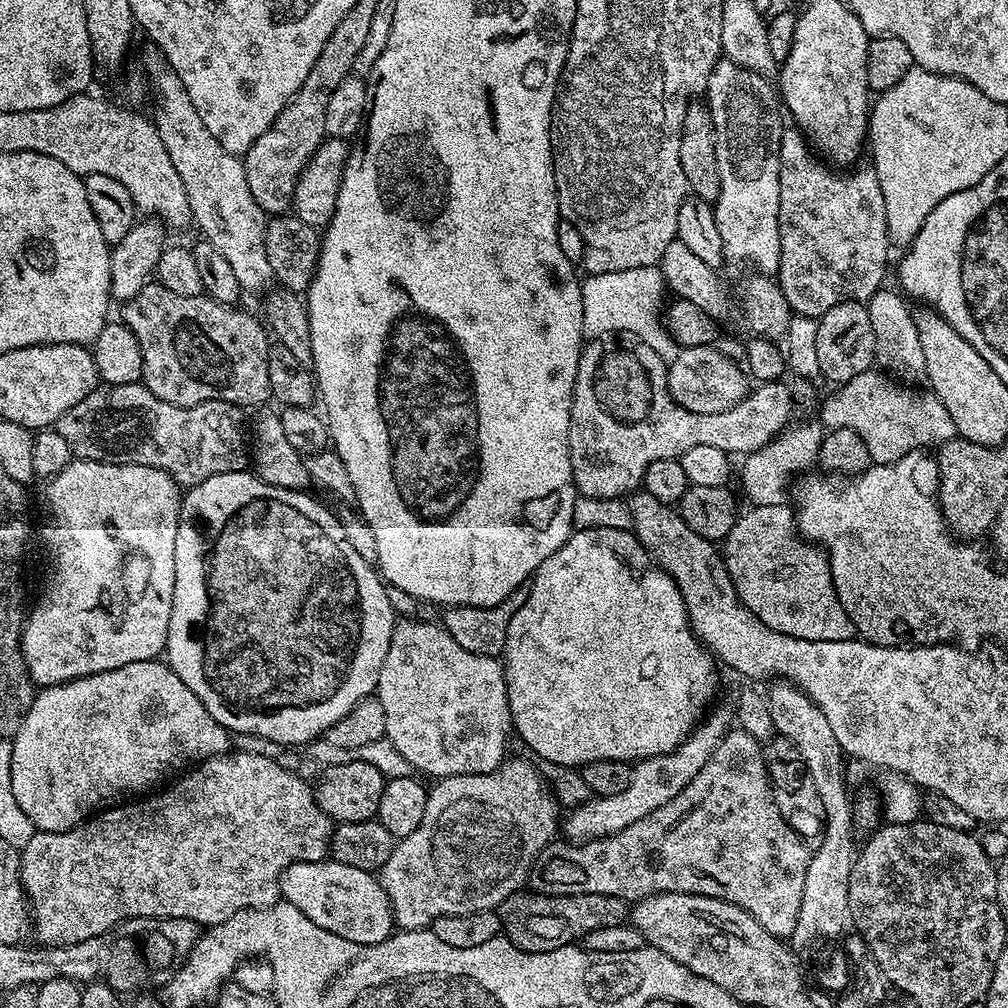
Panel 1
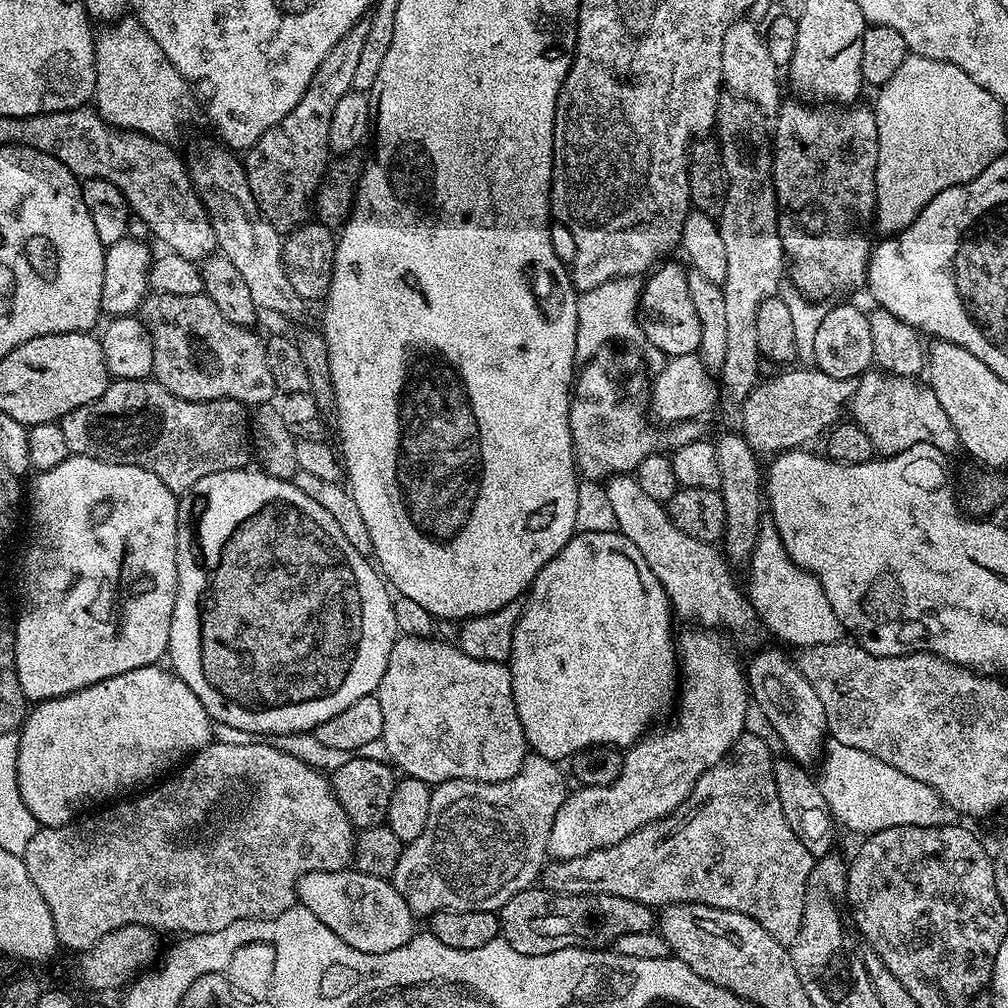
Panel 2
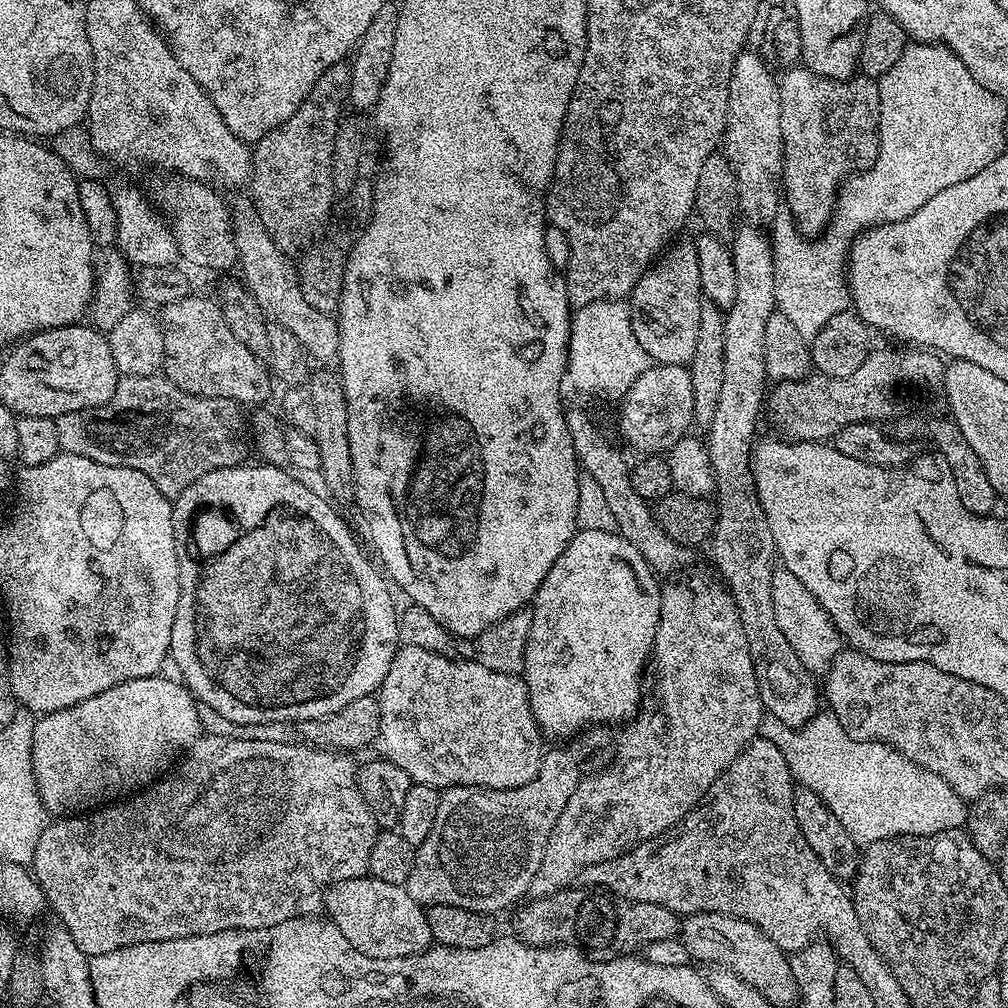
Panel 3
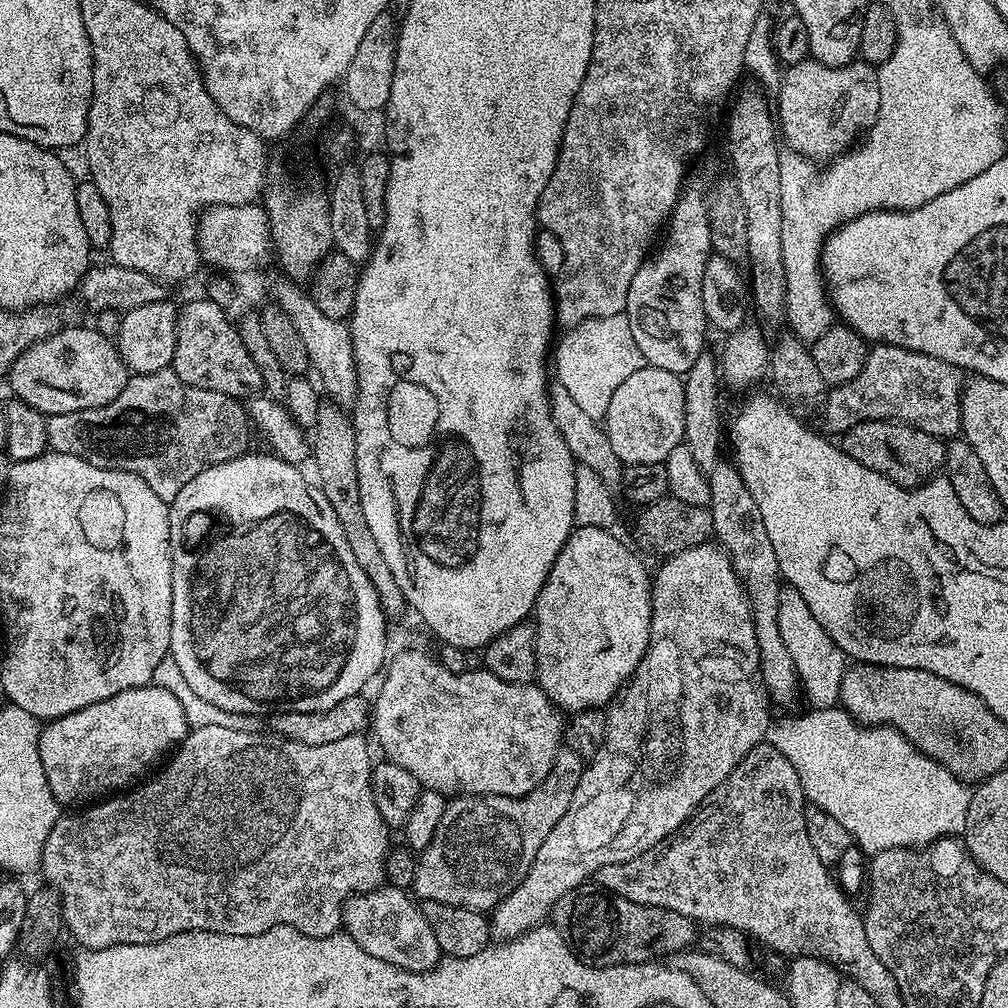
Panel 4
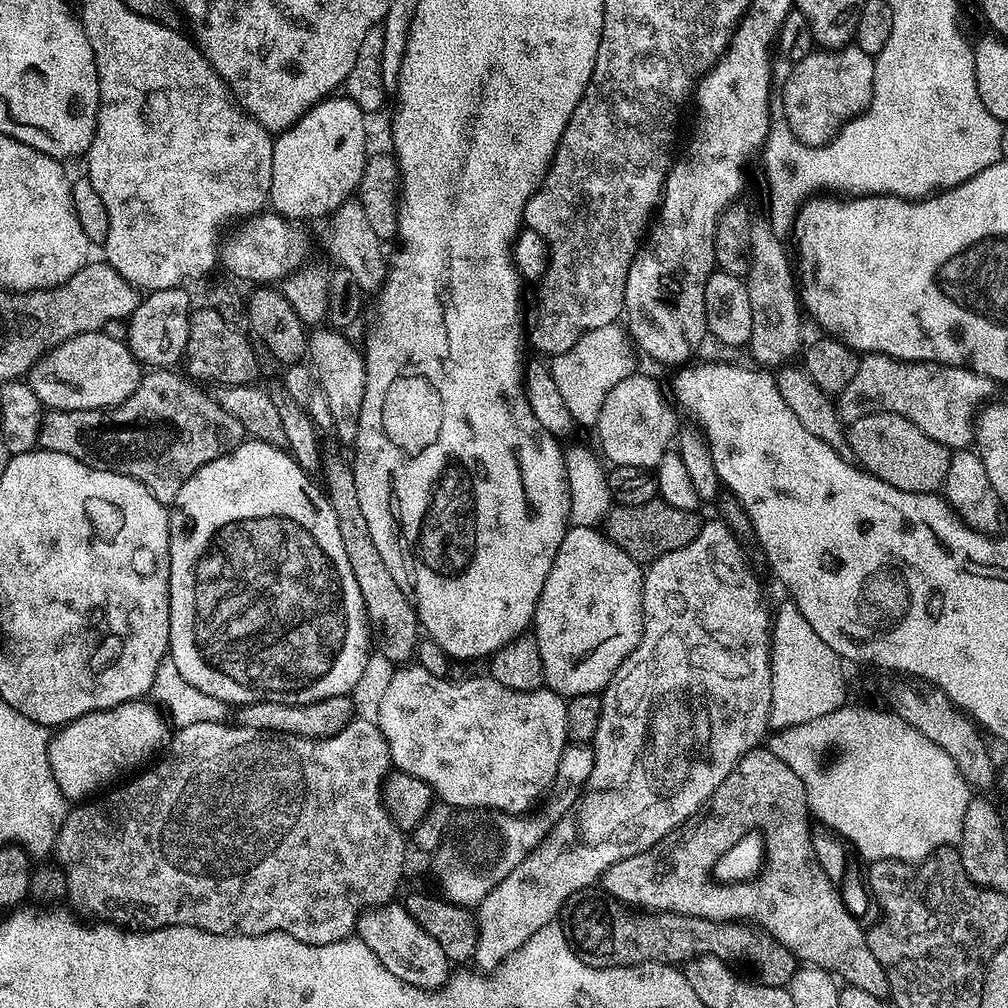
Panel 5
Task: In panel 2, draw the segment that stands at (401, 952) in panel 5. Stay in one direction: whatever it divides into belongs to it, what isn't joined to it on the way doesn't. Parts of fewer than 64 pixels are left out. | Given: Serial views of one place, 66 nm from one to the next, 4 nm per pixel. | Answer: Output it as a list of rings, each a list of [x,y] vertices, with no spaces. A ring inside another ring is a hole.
[[[352,868],[343,872],[307,872],[296,883],[296,898],[322,926],[330,926],[346,946],[362,953],[388,953],[415,935],[416,918],[389,879]]]

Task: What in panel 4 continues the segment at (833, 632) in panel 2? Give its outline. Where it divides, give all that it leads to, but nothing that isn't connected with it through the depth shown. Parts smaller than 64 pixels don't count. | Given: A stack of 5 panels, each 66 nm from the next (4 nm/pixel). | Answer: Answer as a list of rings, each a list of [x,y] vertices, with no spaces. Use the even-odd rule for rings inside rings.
[[[785,587],[778,602],[778,630],[782,630],[782,642],[786,642],[786,650],[790,650],[790,658],[794,658],[794,666],[798,670],[798,685],[802,696],[809,700],[812,708],[835,708],[840,698],[842,678],[846,671],[844,651],[835,644],[818,626],[818,618],[810,614],[810,606],[802,599],[798,590]]]

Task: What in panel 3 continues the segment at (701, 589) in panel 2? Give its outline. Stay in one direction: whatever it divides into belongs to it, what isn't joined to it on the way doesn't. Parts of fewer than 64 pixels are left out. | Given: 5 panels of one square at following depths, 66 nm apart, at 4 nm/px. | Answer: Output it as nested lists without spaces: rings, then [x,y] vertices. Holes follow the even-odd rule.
[[[569,407],[566,415],[579,467],[587,475],[592,476],[594,482],[598,482],[598,487],[603,491],[606,502],[610,505],[610,514],[614,514],[616,531],[635,546],[638,554],[642,554],[642,558],[646,558],[646,562],[652,567],[653,572],[663,574],[663,572],[676,572],[679,568],[686,567],[689,549],[674,538],[670,538],[662,530],[649,501],[643,500],[634,491],[634,482],[630,482],[632,470],[629,461],[624,461],[623,454],[618,452],[614,445],[607,444],[596,433],[591,418],[582,409]]]

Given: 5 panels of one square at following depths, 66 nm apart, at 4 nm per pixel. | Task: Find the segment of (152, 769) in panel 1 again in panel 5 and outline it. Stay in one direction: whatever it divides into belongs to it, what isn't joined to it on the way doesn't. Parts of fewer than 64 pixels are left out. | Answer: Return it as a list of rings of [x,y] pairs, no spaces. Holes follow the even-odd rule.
[[[144,698],[71,720],[48,742],[50,770],[54,782],[58,782],[58,790],[62,790],[70,802],[84,802],[95,797],[92,795],[102,791],[111,780],[118,779],[123,772],[135,773],[143,760],[150,759],[163,744],[165,747],[170,736],[168,728],[170,724],[165,713]]]

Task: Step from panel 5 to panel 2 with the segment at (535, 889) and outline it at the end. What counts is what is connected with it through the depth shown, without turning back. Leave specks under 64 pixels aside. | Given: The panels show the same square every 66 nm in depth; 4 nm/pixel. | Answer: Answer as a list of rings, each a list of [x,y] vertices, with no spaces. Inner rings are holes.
[[[688,626],[678,636],[678,668],[683,681],[676,721],[661,732],[649,731],[624,752],[624,773],[610,786],[577,787],[564,801],[550,830],[548,856],[569,860],[622,842],[651,820],[669,816],[706,774],[740,741],[750,707],[745,665],[740,664],[727,635]],[[725,636],[725,637],[724,637]],[[680,704],[680,709],[679,708]],[[577,791],[577,792],[576,792]]]

